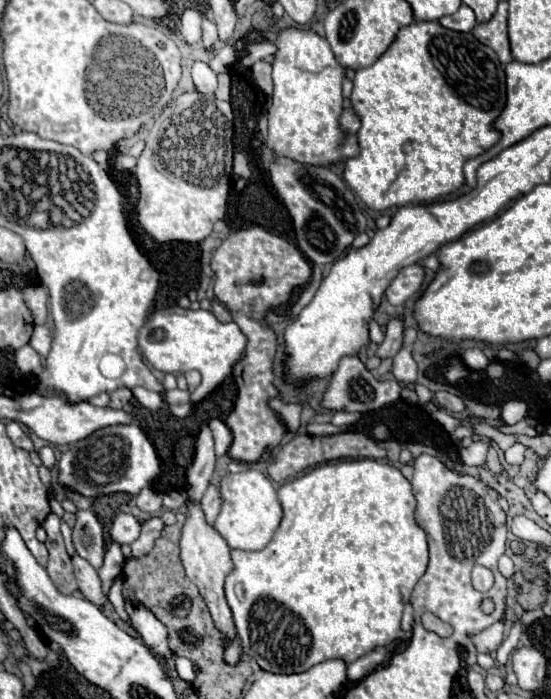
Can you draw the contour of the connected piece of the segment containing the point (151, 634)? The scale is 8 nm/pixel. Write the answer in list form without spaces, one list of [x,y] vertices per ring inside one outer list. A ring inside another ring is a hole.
[[[126,600],[126,612],[128,612],[128,616],[130,616],[132,626],[140,632],[144,644],[150,646],[154,654],[162,654],[162,656],[164,656],[166,664],[170,666],[168,676],[170,676],[170,678],[176,678],[178,674],[176,674],[174,664],[172,664],[172,652],[170,652],[168,640],[166,640],[166,638],[168,638],[166,626],[164,626],[148,608],[144,608],[144,606],[138,604],[138,602]]]

